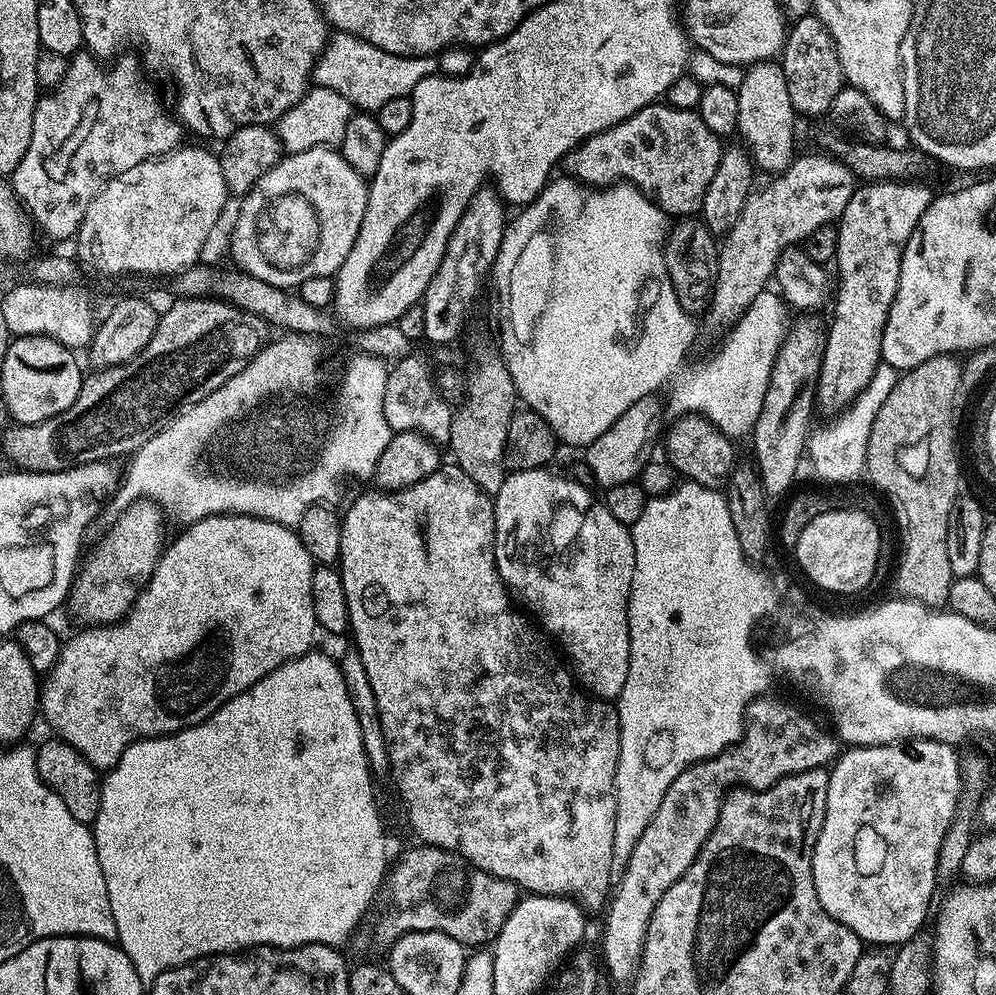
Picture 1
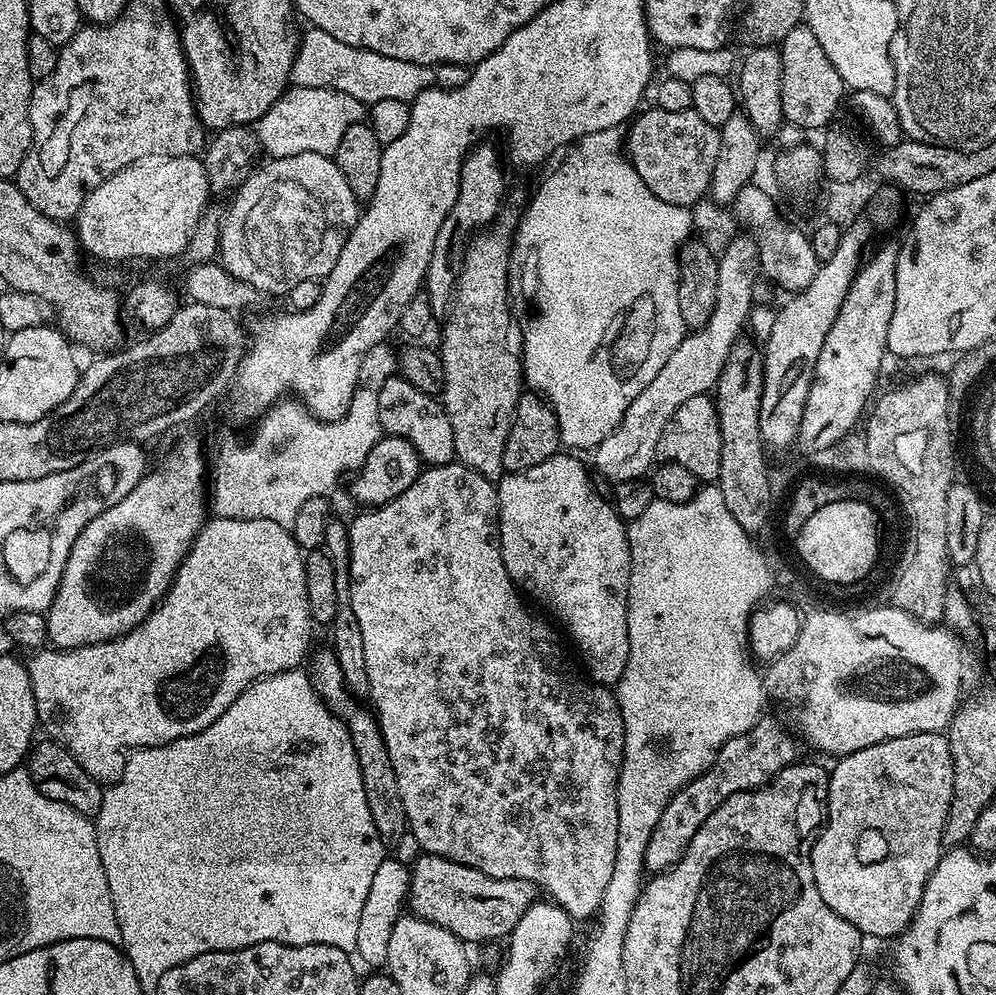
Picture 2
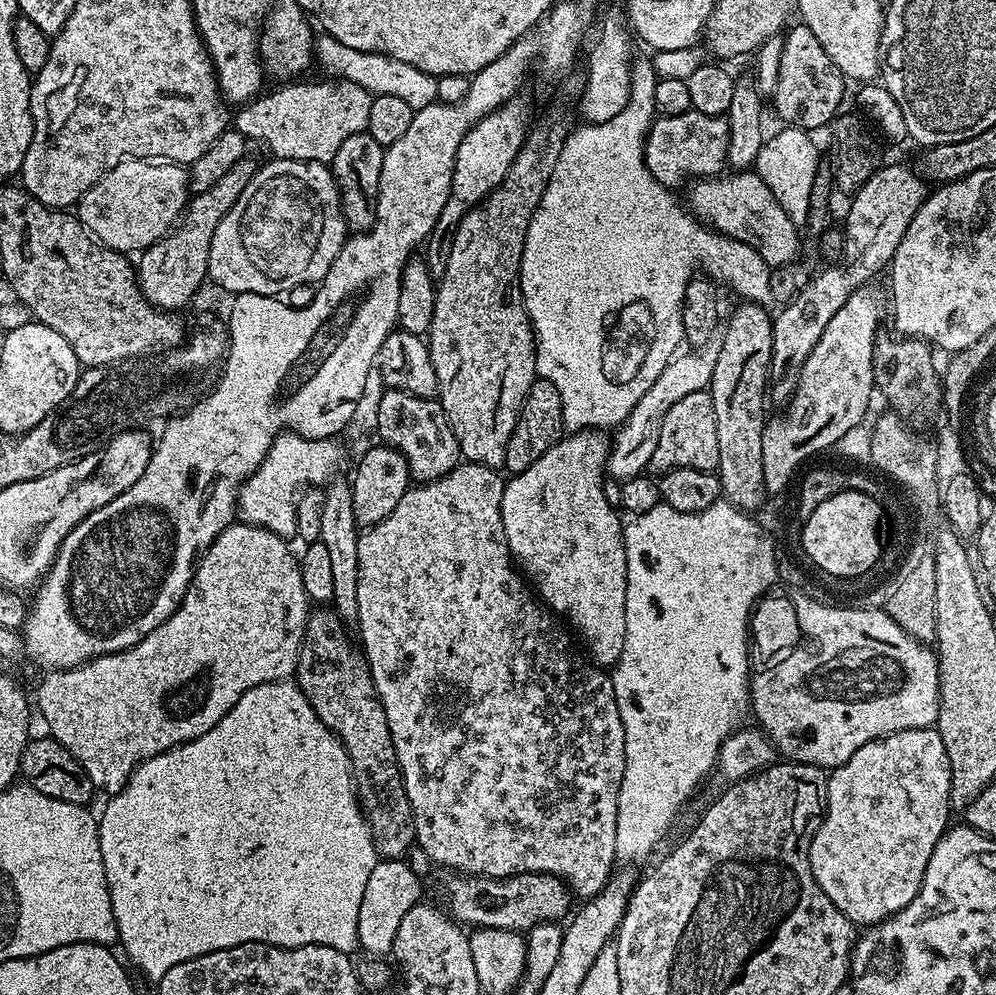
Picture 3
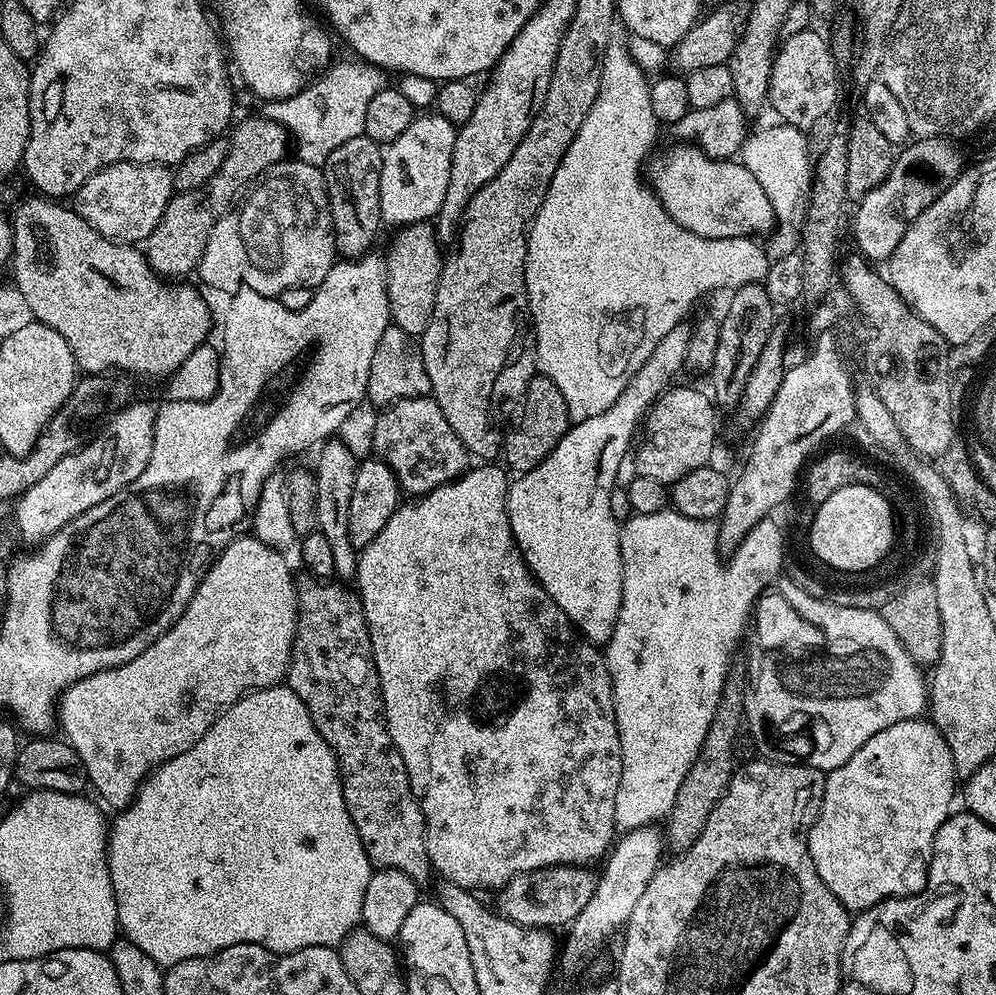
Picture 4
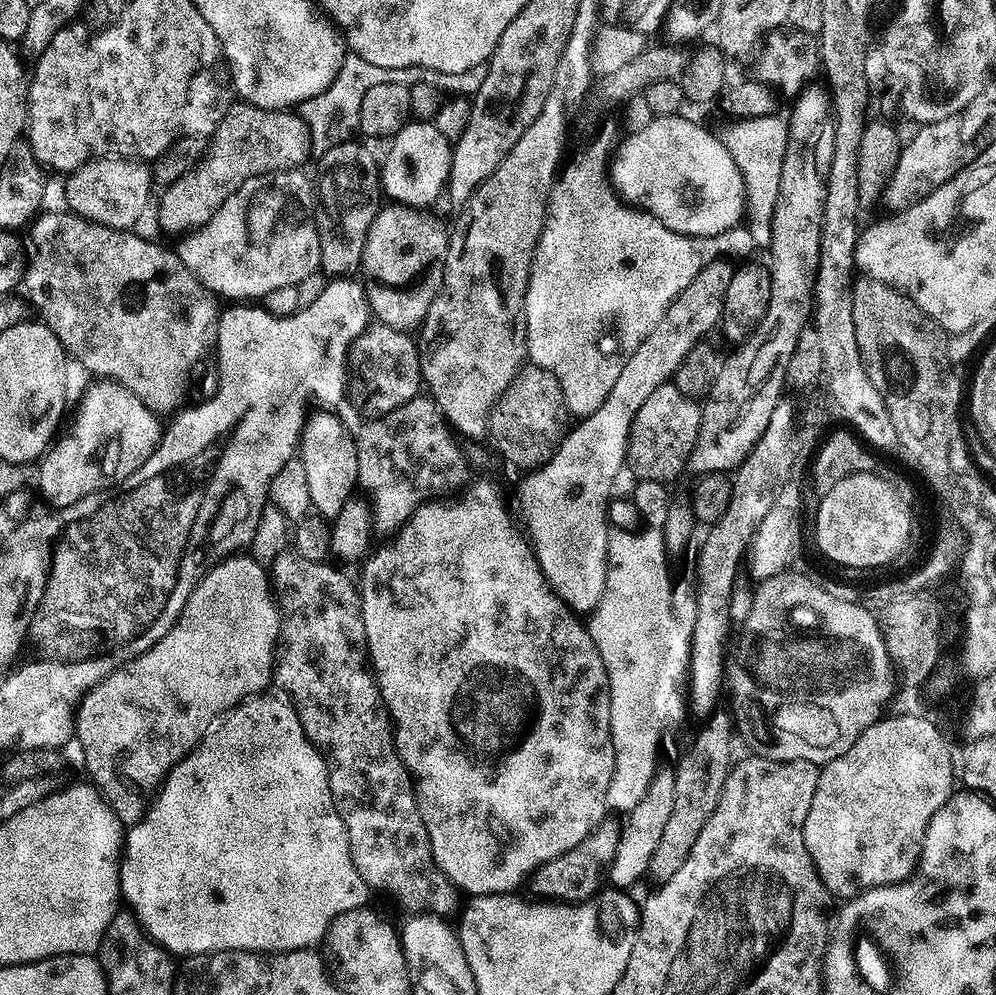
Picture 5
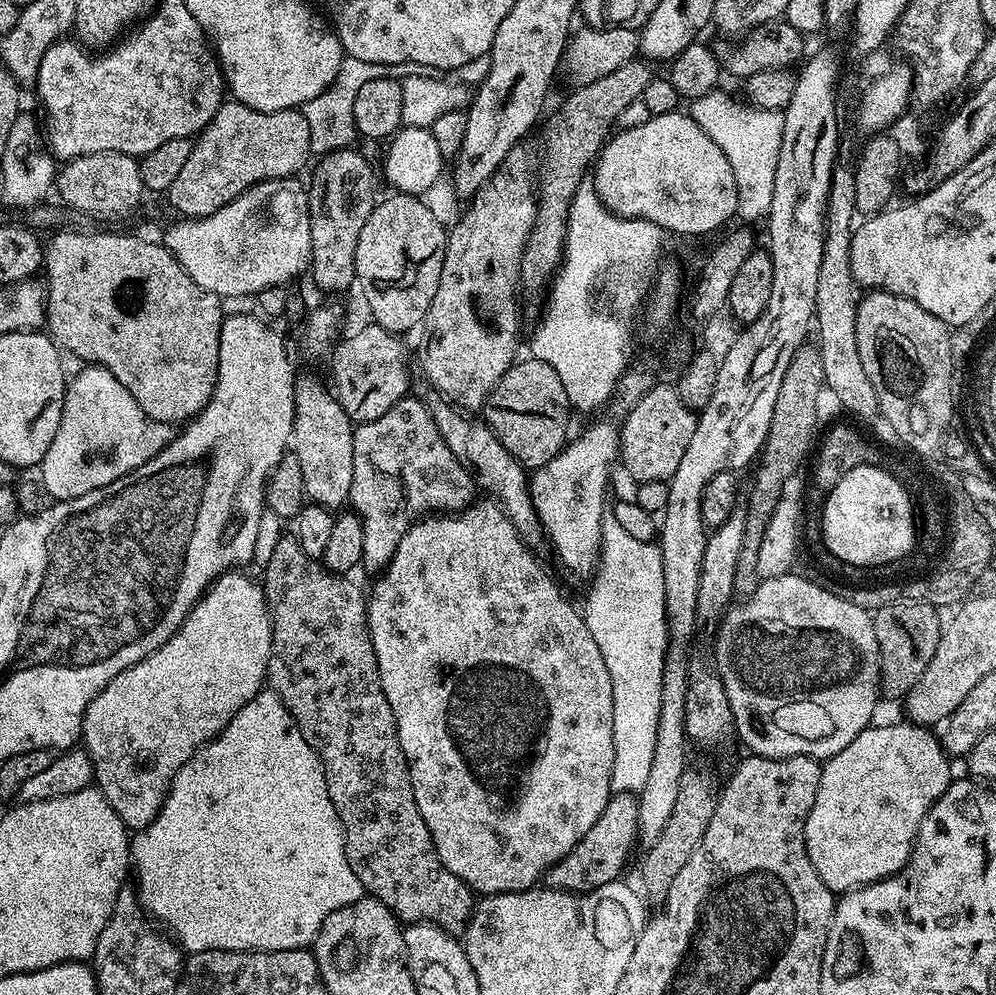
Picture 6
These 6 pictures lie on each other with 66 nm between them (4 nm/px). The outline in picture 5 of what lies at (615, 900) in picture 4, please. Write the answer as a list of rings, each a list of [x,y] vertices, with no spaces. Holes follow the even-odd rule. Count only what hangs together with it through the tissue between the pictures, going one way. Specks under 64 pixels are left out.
[[[661,767],[650,782],[650,790],[646,790],[646,798],[627,817],[628,825],[623,825],[619,833],[617,852],[612,868],[608,871],[608,880],[617,889],[628,890],[631,884],[648,876],[650,858],[654,858],[654,850],[658,850],[658,842],[662,839],[662,830],[670,818],[670,806],[674,806],[674,772],[671,767]]]

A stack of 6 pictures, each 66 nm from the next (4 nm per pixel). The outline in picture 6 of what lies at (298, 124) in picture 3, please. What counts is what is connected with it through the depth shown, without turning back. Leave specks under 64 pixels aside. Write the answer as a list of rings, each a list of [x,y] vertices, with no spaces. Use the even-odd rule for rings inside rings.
[[[347,55],[339,66],[335,81],[317,98],[302,106],[307,126],[310,127],[312,152],[315,155],[327,155],[340,148],[347,148],[355,143],[358,133],[353,121],[354,98],[366,83],[375,78],[394,78],[403,81],[406,77],[432,77],[438,70],[432,66],[423,66],[418,62],[378,63],[367,62]]]

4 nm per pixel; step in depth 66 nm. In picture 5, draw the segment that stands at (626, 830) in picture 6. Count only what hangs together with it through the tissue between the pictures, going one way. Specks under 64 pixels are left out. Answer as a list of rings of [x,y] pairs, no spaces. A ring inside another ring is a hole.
[[[611,818],[605,819],[574,850],[546,862],[541,868],[536,869],[534,875],[527,881],[526,888],[533,892],[533,894],[531,893],[533,897],[544,902],[583,902],[593,899],[605,887],[608,880],[608,871],[612,868],[614,856],[617,852],[619,833],[619,823],[616,824]]]

